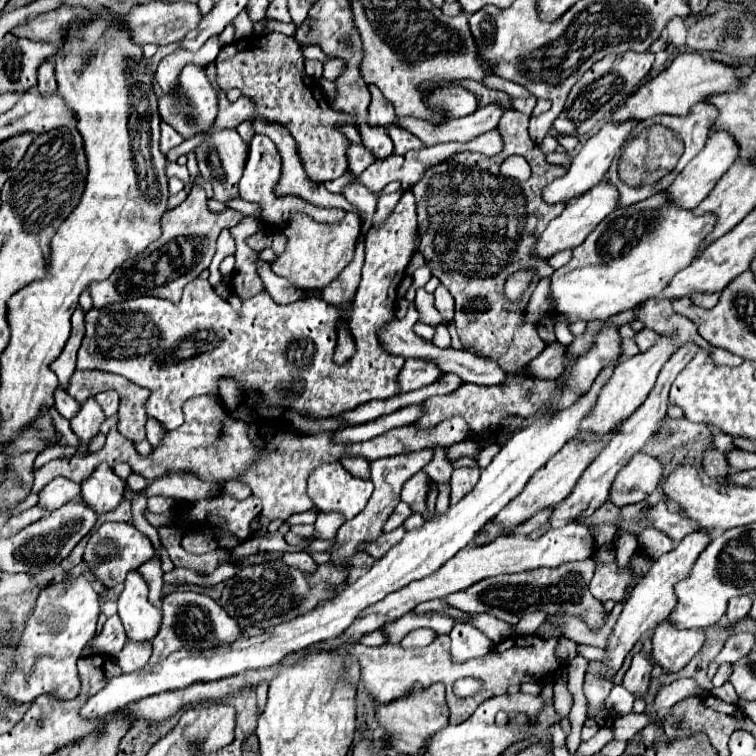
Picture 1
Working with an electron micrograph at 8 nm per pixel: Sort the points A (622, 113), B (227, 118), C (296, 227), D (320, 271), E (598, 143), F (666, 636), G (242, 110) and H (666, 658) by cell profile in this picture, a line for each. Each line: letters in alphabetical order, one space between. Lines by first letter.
A
B G
C D
E
F H

